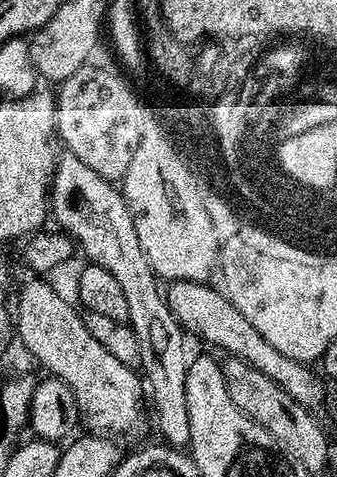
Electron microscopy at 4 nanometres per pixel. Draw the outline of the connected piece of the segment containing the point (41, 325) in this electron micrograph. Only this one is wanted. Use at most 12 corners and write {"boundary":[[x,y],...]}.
{"boundary":[[46,280],[16,334],[76,396],[87,431],[142,434],[144,382]]}

